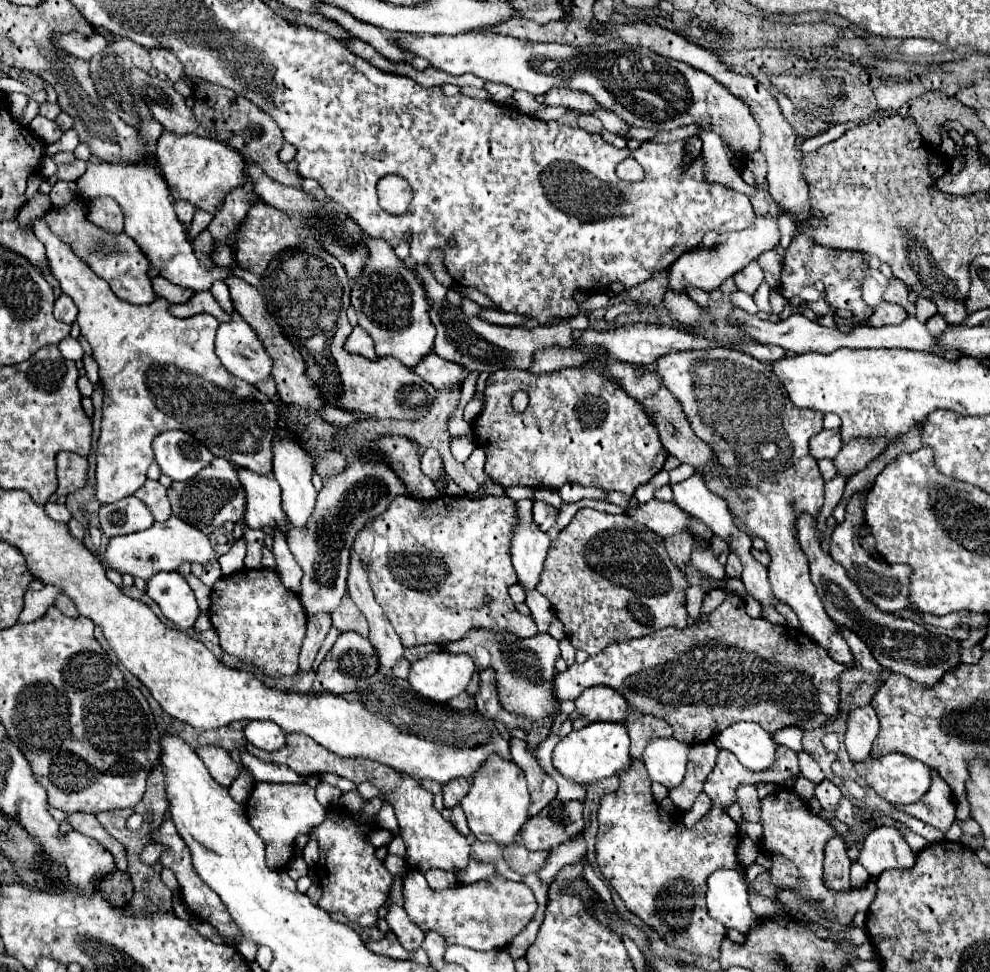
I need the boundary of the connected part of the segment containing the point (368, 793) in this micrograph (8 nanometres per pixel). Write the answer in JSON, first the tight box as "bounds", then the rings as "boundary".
{"bounds":[357,782,383,798],"boundary":[[[361,782],[361,784],[357,784],[357,792],[363,796],[363,798],[381,798],[383,794],[381,794],[381,790],[377,788],[377,786],[373,786],[371,782]]]}

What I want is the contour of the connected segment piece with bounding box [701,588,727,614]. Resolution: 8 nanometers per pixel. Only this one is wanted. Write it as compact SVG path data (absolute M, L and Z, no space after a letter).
M715 588L715 590L711 590L711 592L707 592L705 594L705 598L703 598L703 606L701 606L701 612L705 612L705 614L709 614L709 612L713 612L721 602L723 602L723 598L725 598L725 590L721 590L721 588Z

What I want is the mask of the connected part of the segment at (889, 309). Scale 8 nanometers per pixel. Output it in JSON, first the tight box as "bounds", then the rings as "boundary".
{"bounds":[855,302,907,326],"boundary":[[[885,302],[881,304],[871,318],[867,318],[867,322],[855,322],[855,326],[887,326],[887,324],[901,324],[903,320],[907,318],[907,312],[897,306],[897,304],[891,304],[891,302]]]}

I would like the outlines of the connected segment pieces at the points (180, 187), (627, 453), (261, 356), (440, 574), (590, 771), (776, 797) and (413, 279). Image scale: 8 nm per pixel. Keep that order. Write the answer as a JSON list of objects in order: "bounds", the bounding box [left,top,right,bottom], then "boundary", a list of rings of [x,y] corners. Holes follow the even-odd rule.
[{"bounds":[157,132,247,214],"boundary":[[[163,132],[157,142],[157,162],[163,174],[167,174],[167,184],[177,200],[187,200],[201,210],[215,214],[225,200],[225,194],[247,182],[245,178],[245,162],[243,156],[223,142],[215,142],[211,138],[201,136],[175,136],[171,132]]]},{"bounds":[473,366,669,496],"boundary":[[[585,366],[585,368],[565,368],[559,372],[551,372],[551,374],[531,374],[531,372],[521,372],[521,370],[497,370],[487,378],[487,388],[485,388],[485,402],[483,402],[483,410],[481,414],[473,420],[473,434],[477,440],[477,446],[485,450],[487,462],[485,462],[485,474],[495,480],[501,486],[527,486],[527,488],[555,488],[559,490],[563,484],[579,484],[579,486],[597,486],[603,490],[619,490],[627,496],[633,494],[633,490],[645,482],[649,482],[661,468],[665,458],[669,456],[663,450],[663,444],[659,442],[659,434],[655,430],[655,426],[651,426],[647,414],[643,412],[643,408],[631,400],[621,386],[617,386],[613,380],[603,378],[603,374],[597,368]],[[517,390],[525,390],[529,396],[529,406],[523,412],[515,412],[511,406],[511,398]]]},{"bounds":[215,316,273,384],"boundary":[[[239,316],[219,326],[215,352],[233,376],[249,384],[259,384],[271,378],[273,358],[267,354],[255,330],[251,330],[251,326],[247,326]]]},{"bounds":[353,494,537,648],"boundary":[[[447,494],[435,500],[395,496],[383,514],[359,530],[353,550],[367,566],[375,600],[387,614],[405,648],[461,640],[469,630],[475,628],[529,638],[537,634],[535,624],[529,616],[523,616],[515,610],[515,604],[507,594],[507,588],[517,582],[511,566],[511,538],[517,526],[517,506],[505,496],[485,496],[479,500],[469,500],[463,496],[451,498]],[[485,596],[489,596],[491,602],[485,602]]]},{"bounds":[553,722,631,784],"boundary":[[[593,722],[581,730],[573,730],[563,736],[553,750],[553,768],[569,782],[591,784],[609,776],[615,776],[631,766],[629,756],[629,736],[625,724],[613,722]]]},{"bounds":[761,790,875,924],"boundary":[[[779,790],[767,796],[767,802],[761,804],[761,824],[763,824],[761,846],[779,850],[781,856],[789,858],[797,866],[801,882],[799,888],[795,888],[795,892],[799,896],[817,902],[821,908],[829,910],[841,924],[849,924],[855,912],[869,908],[875,896],[875,884],[867,884],[865,888],[847,890],[847,892],[833,892],[823,884],[823,848],[825,842],[833,836],[831,826],[823,818],[809,812],[807,804],[793,790]]]},{"bounds":[351,240,435,370],"boundary":[[[383,240],[369,242],[371,256],[359,278],[353,280],[351,304],[357,310],[359,326],[371,334],[377,356],[393,356],[413,370],[431,350],[435,328],[427,316],[427,300],[421,278],[393,254],[393,248]]]}]

